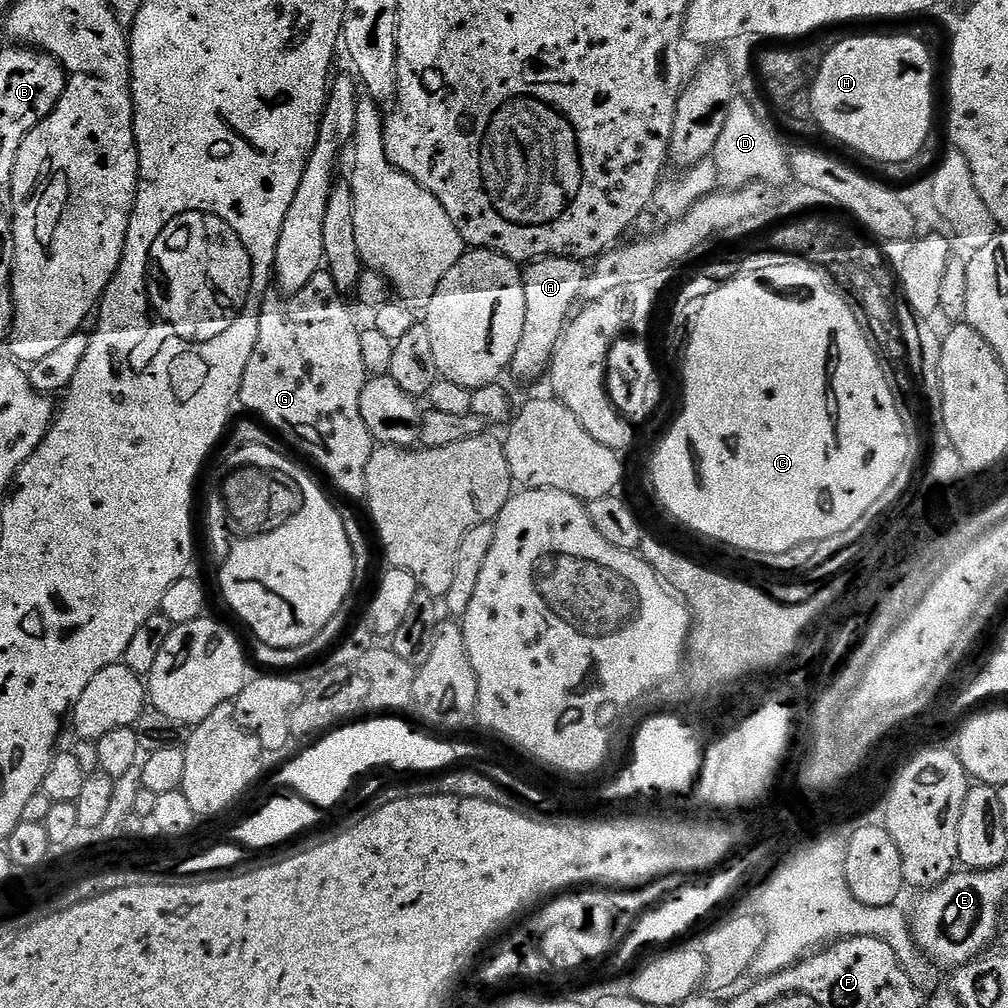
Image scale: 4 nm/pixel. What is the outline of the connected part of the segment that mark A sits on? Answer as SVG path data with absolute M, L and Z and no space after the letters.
M546 256L531 261L523 269L522 275L526 290L526 323L522 329L522 338L518 341L518 350L514 350L510 372L520 380L536 380L547 373L554 346L564 333L564 325L573 315L572 306L576 299L581 299L586 268L581 261L571 256Z

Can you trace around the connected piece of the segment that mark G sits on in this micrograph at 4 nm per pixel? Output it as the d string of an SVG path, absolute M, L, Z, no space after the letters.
M327 270L316 272L302 290L285 296L275 295L269 295L260 306L258 342L254 354L250 354L250 362L246 362L246 374L242 374L239 407L263 421L273 433L281 432L332 479L333 486L342 495L363 497L366 462L370 462L374 441L360 413L362 390L370 379L366 366L362 366L361 329L356 328L344 305L345 299L336 291Z

